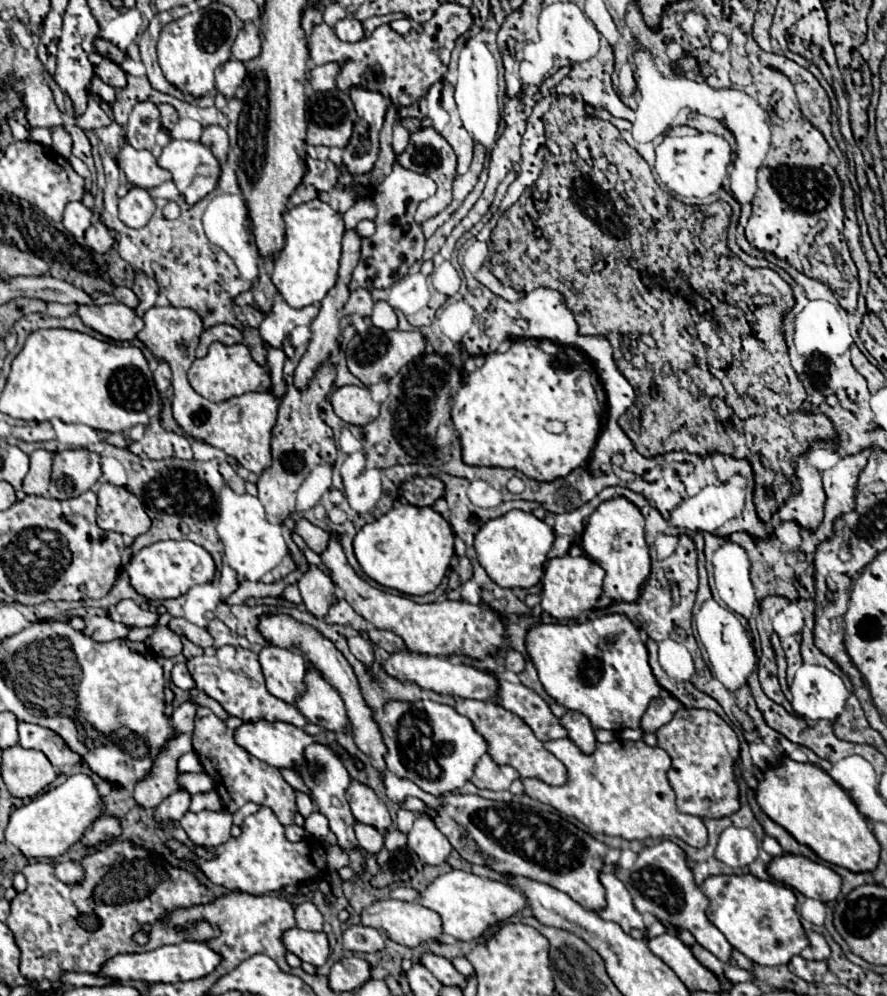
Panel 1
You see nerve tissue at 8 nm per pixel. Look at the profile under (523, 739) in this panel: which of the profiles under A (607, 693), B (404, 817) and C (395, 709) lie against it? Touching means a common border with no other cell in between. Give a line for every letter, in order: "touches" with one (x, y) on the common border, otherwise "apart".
A: apart
B: apart
C: touches (473, 726)

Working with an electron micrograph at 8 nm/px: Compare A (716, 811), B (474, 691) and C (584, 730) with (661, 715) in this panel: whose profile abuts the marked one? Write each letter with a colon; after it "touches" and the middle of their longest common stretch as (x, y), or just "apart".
A: touches (668, 721)
B: apart
C: apart

